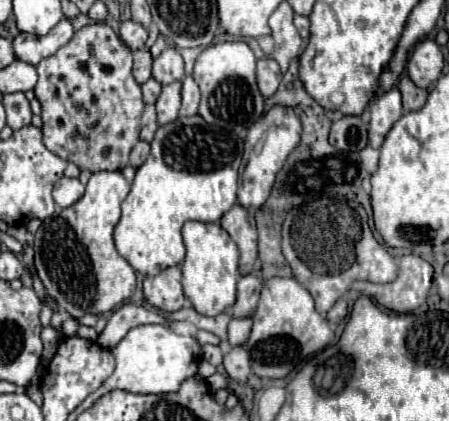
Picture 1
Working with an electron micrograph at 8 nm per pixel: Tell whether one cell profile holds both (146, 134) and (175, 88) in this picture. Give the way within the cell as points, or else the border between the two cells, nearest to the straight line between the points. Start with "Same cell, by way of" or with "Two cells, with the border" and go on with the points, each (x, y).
Two cells, with the border (155, 104), (158, 122), (160, 126)

